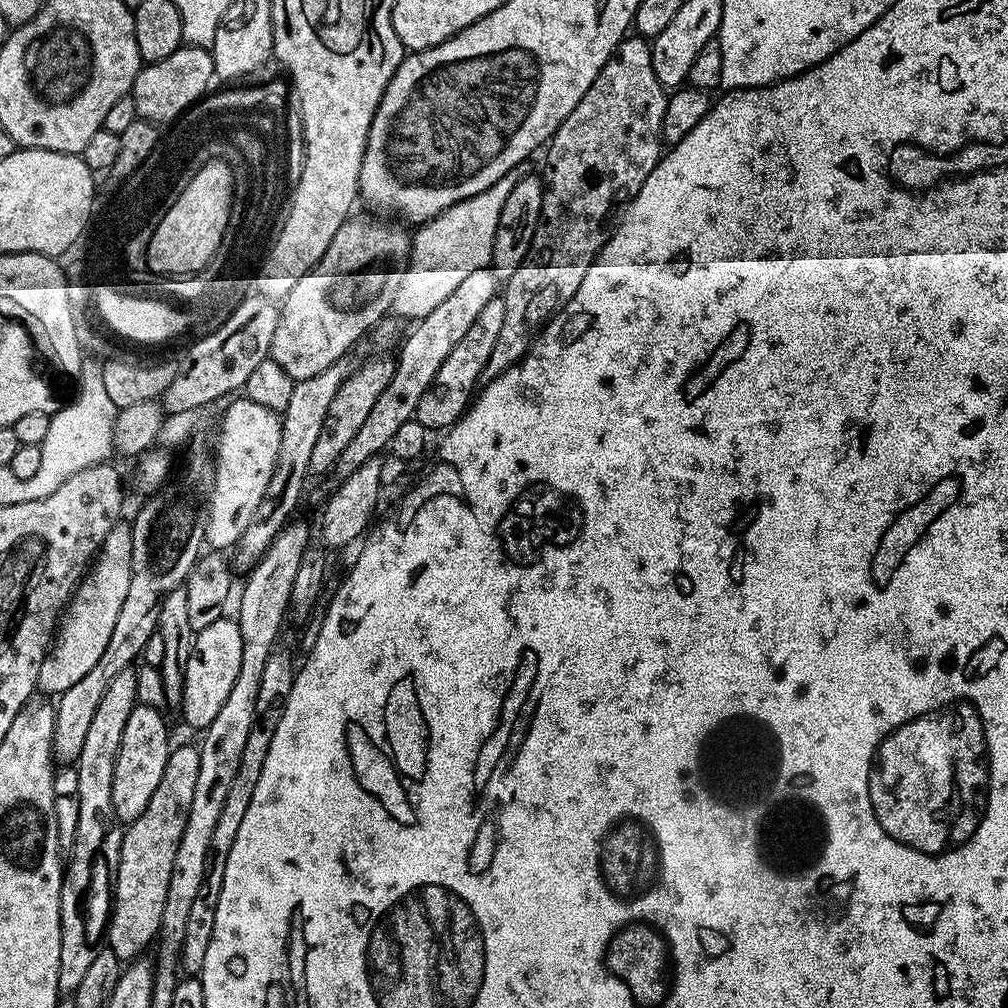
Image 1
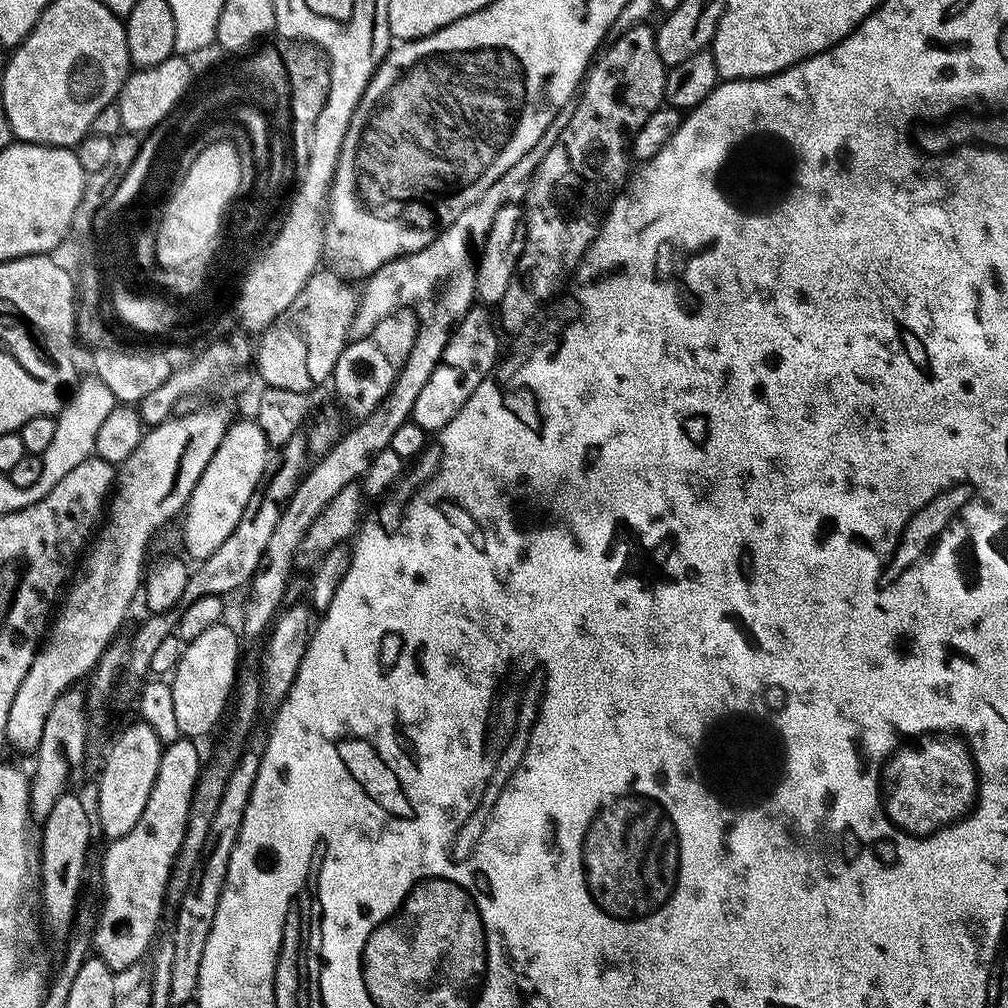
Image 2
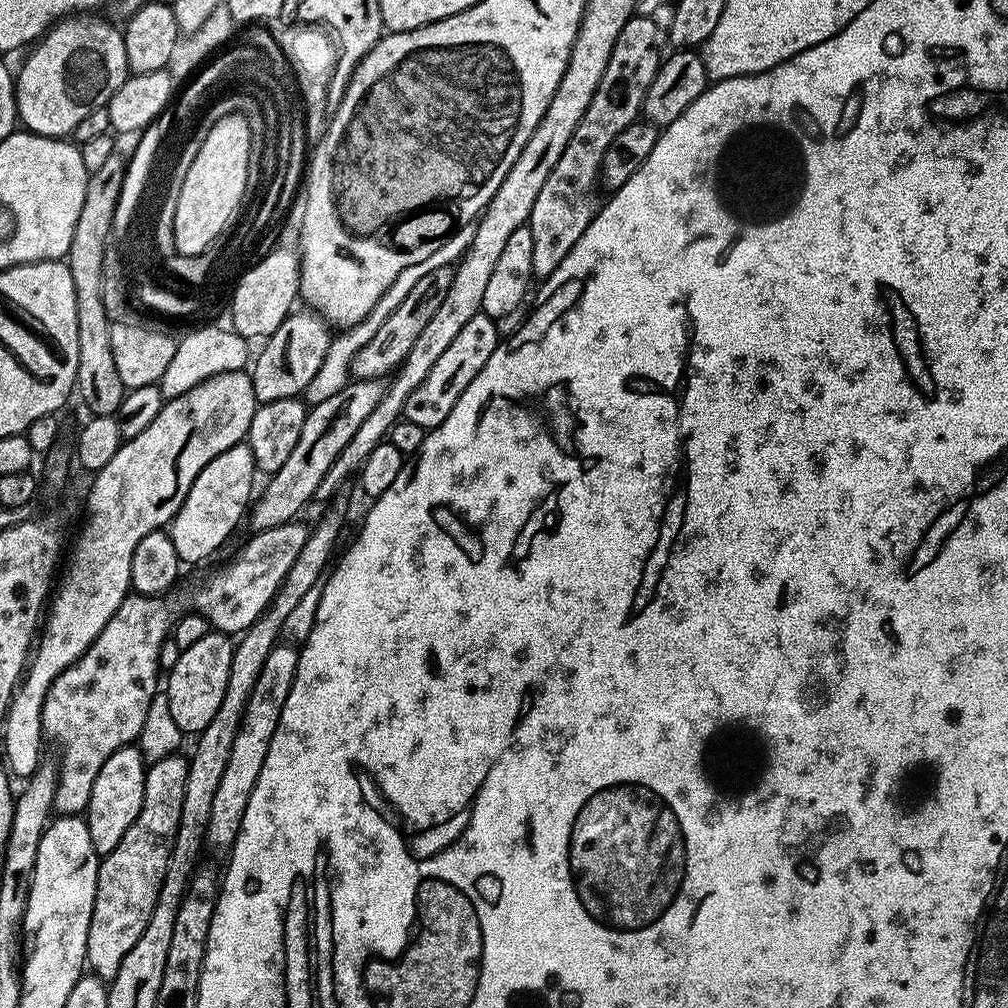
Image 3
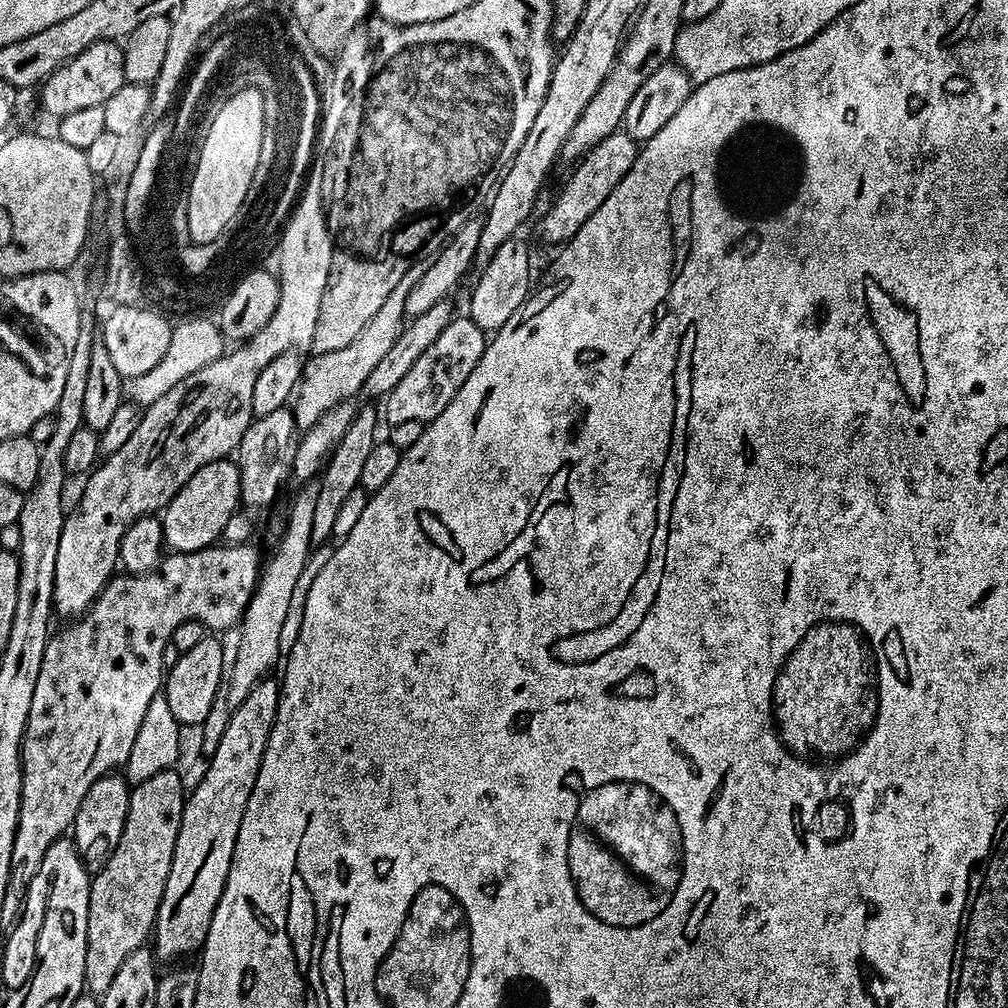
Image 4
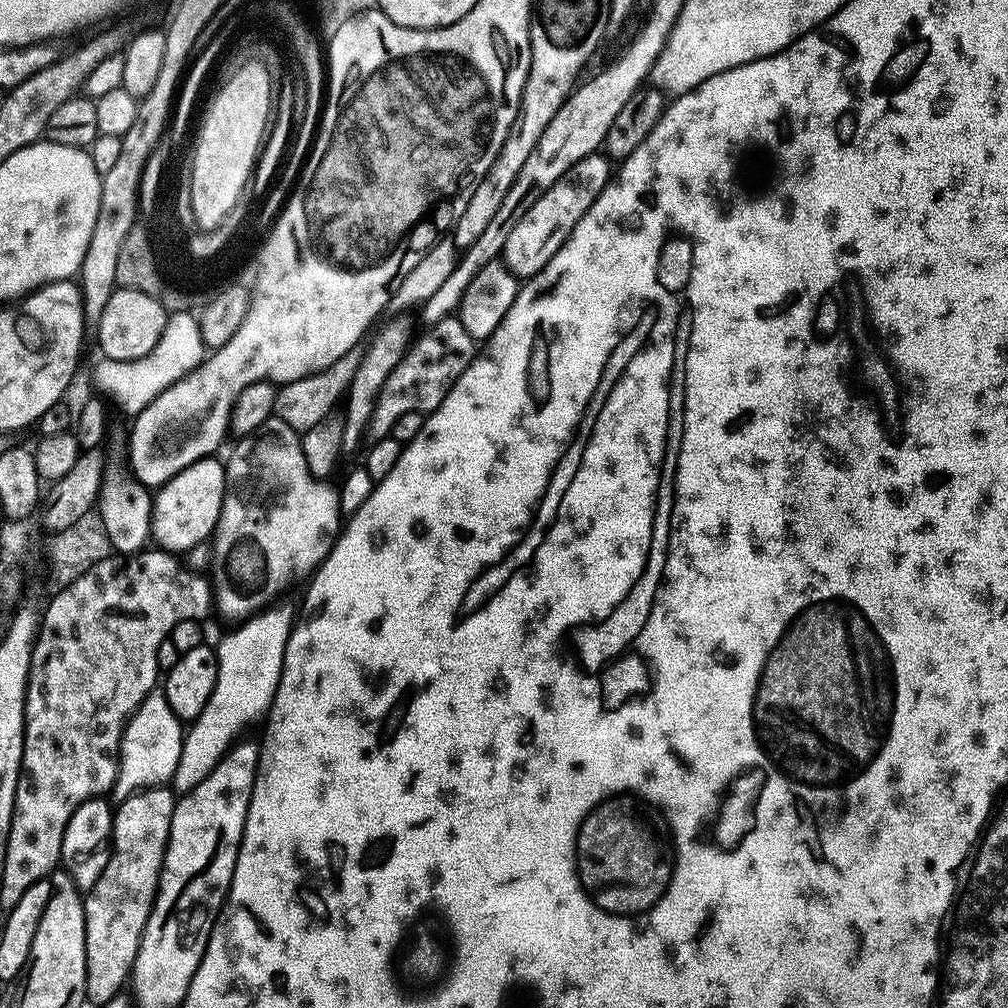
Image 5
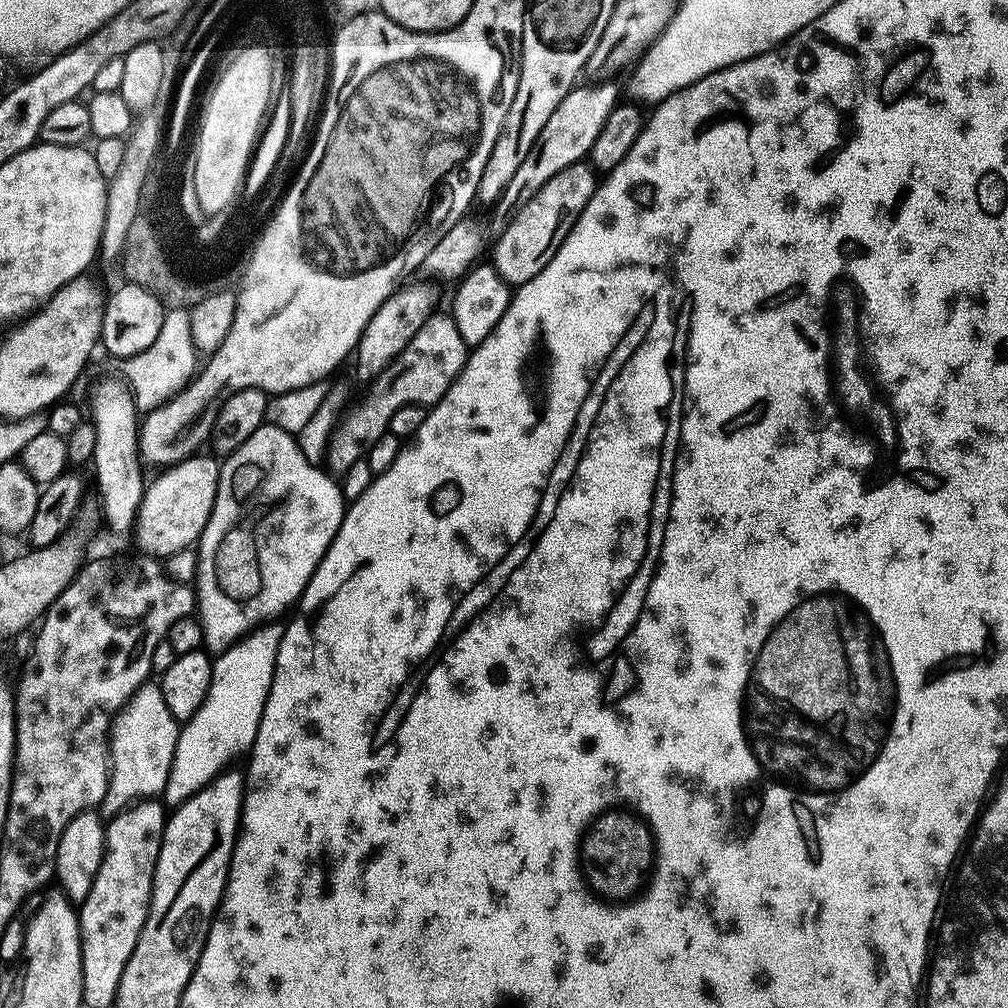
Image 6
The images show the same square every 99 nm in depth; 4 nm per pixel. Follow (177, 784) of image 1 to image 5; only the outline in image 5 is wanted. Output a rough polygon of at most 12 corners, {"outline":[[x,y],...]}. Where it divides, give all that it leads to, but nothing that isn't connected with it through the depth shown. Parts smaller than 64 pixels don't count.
{"outline":[[134,792],[84,896],[89,1005],[129,983],[177,797]]}

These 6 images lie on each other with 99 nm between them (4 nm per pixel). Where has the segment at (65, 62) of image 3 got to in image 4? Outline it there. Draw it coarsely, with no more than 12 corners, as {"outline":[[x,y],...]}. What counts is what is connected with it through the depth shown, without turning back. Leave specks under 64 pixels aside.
{"outline":[[103,40],[52,73],[53,118],[103,104],[125,82],[123,47]]}

